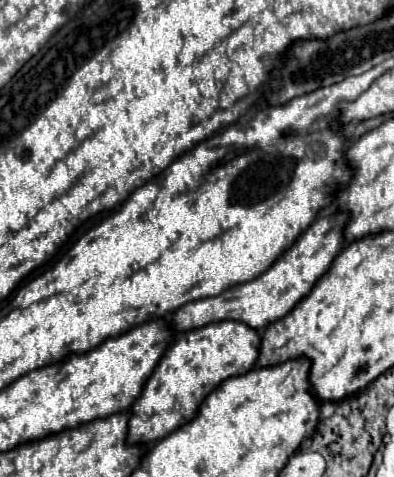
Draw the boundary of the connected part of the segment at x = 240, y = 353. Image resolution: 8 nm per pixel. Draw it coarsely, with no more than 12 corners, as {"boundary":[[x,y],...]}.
{"boundary":[[242,321],[184,333],[132,405],[130,443],[192,421],[222,381],[250,371]]}

